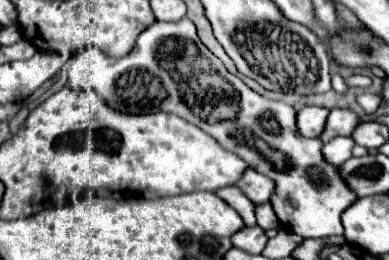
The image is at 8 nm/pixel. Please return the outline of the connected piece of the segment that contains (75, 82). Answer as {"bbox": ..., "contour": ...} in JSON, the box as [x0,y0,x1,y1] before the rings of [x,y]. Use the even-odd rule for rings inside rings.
{"bbox":[66,17,356,239],"contour":[[[186,17],[178,23],[162,23],[154,21],[136,41],[134,49],[122,57],[122,59],[112,59],[106,57],[102,51],[96,47],[88,47],[86,51],[78,53],[68,61],[68,83],[66,87],[70,89],[86,89],[92,87],[96,93],[106,101],[112,103],[112,109],[122,111],[122,113],[134,113],[134,115],[146,115],[146,113],[172,113],[188,123],[194,123],[202,131],[208,131],[224,149],[230,153],[240,155],[248,163],[248,167],[256,169],[258,173],[264,173],[276,183],[274,195],[270,197],[270,203],[274,207],[274,213],[282,221],[286,229],[292,233],[308,239],[308,237],[332,237],[332,235],[342,235],[342,223],[340,215],[346,207],[350,207],[356,199],[356,195],[344,185],[340,179],[338,171],[334,165],[328,165],[322,159],[322,143],[320,139],[304,139],[298,129],[296,129],[296,111],[282,103],[282,101],[272,101],[250,87],[246,87],[238,77],[226,71],[222,61],[218,61],[198,39],[196,27],[192,21]],[[184,63],[184,71],[176,65]],[[274,123],[278,123],[278,131],[274,129]]]}

